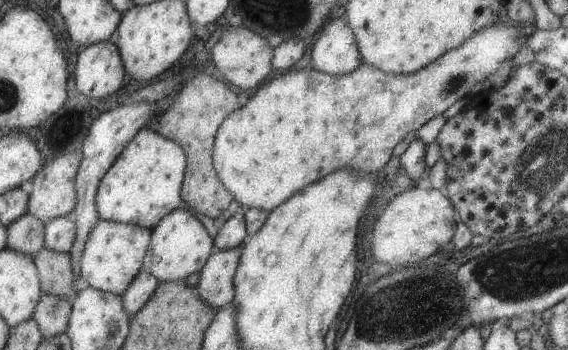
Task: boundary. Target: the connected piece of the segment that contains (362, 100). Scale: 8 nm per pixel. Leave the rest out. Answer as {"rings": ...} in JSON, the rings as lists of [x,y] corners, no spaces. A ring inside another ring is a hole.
{"rings":[[[501,16],[492,25],[484,27],[481,31],[473,34],[464,44],[461,44],[457,49],[447,51],[442,56],[439,56],[434,62],[427,64],[424,68],[413,72],[412,74],[392,74],[384,72],[381,68],[366,65],[361,65],[353,70],[350,74],[331,75],[324,71],[315,69],[314,66],[296,70],[290,69],[280,76],[264,82],[254,96],[250,97],[246,104],[238,110],[232,111],[220,125],[217,130],[215,141],[213,144],[213,165],[216,169],[218,178],[222,184],[232,193],[234,200],[238,201],[243,208],[257,208],[265,210],[269,213],[277,206],[280,206],[284,200],[288,200],[296,190],[304,188],[306,184],[318,182],[320,178],[324,178],[328,172],[334,172],[338,168],[356,169],[358,173],[377,173],[392,156],[392,150],[396,144],[402,142],[408,132],[417,131],[421,126],[424,126],[429,120],[435,116],[442,115],[450,106],[458,100],[464,98],[468,90],[477,82],[483,81],[489,74],[495,73],[503,63],[503,60],[512,59],[520,50],[520,46],[525,43],[528,35],[520,35],[517,28],[507,17]]]}

